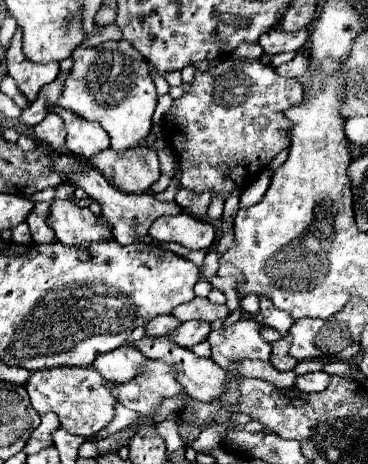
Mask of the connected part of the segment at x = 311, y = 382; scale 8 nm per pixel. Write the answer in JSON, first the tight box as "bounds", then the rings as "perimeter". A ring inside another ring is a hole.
{"bounds":[295,372,331,392],"perimeter":[[[313,372],[313,374],[305,374],[305,376],[297,376],[295,386],[299,386],[301,392],[321,392],[327,388],[329,378],[331,376],[325,372]]]}

